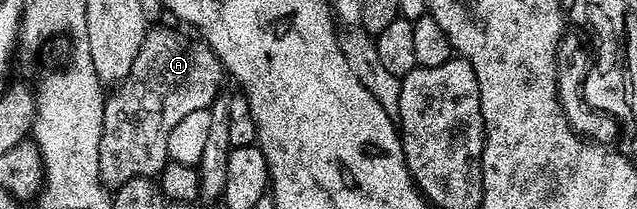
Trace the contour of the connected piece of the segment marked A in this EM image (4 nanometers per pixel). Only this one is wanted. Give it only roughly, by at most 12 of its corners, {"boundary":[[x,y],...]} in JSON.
{"boundary":[[149,28],[104,102],[109,187],[159,175],[170,131],[226,77],[203,40]]}

